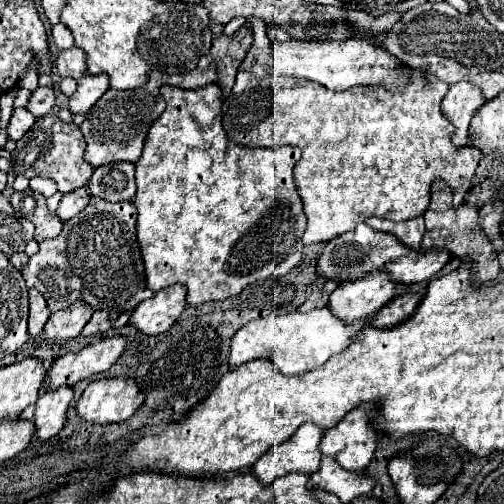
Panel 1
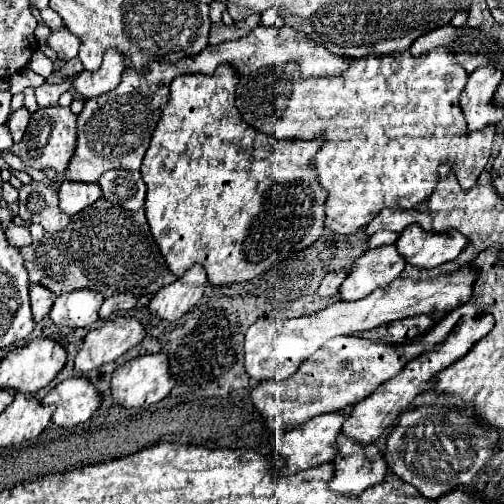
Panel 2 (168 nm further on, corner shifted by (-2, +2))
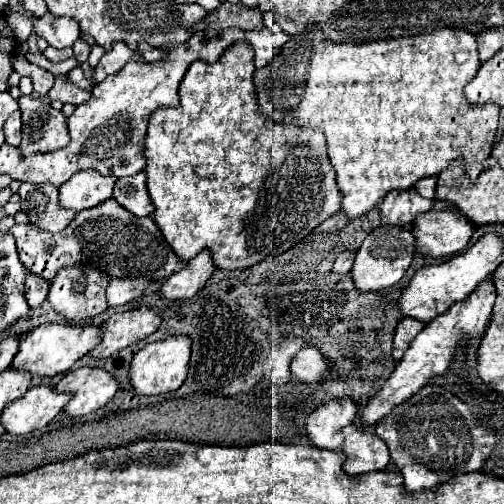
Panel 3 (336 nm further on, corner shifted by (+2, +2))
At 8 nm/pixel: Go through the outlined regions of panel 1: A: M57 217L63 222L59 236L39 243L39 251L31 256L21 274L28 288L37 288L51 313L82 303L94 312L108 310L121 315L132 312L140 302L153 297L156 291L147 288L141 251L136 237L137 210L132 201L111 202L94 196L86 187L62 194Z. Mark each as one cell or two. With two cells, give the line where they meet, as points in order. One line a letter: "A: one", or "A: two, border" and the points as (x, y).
A: two, border (91, 194), (83, 209), (64, 223)

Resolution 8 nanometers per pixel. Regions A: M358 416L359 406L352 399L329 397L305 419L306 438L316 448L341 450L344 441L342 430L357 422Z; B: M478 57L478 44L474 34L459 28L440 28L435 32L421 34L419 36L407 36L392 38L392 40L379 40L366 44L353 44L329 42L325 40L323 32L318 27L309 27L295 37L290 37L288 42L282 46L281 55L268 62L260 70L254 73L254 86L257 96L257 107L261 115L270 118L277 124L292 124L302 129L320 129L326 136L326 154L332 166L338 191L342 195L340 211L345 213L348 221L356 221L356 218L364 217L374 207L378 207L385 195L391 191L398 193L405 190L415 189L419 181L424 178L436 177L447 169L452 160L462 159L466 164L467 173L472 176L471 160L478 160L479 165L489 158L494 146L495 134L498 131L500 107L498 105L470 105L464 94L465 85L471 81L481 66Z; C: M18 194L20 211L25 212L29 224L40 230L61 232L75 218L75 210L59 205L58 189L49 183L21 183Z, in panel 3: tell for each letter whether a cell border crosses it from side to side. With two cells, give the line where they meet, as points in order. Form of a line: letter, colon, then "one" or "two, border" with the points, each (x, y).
A: one
B: one
C: one

